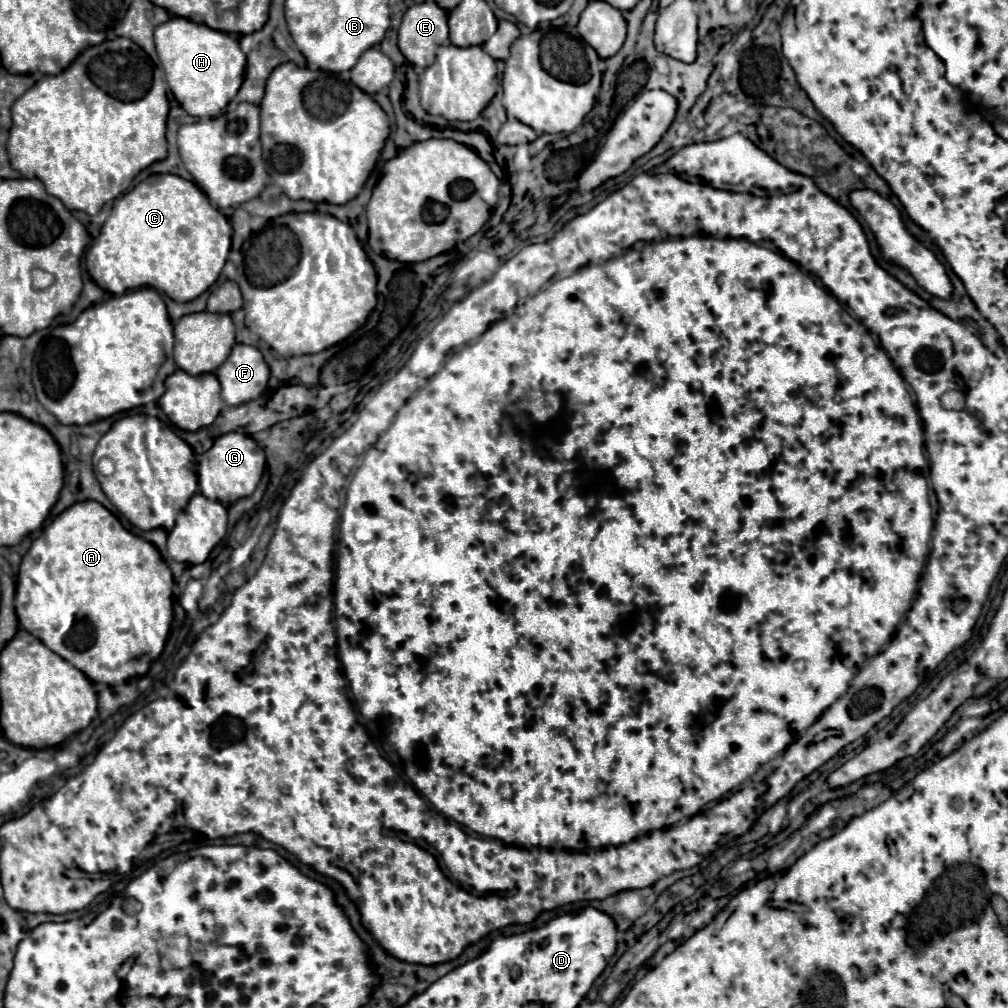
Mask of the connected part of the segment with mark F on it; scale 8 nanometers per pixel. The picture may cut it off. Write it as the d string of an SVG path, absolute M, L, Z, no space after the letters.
M236 344L228 360L216 370L216 376L222 386L222 402L226 406L240 406L264 392L270 370L258 348Z

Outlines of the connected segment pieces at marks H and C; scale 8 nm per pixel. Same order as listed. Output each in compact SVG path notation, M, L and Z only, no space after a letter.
M176 16L154 30L154 42L166 82L180 106L196 118L220 116L244 80L246 56L240 50L238 38Z
M152 174L134 190L116 198L112 214L104 222L102 230L86 252L86 270L100 288L122 295L132 288L150 286L176 302L190 302L216 282L228 258L232 238L232 226L216 208L212 208L206 194L194 182L174 174Z

